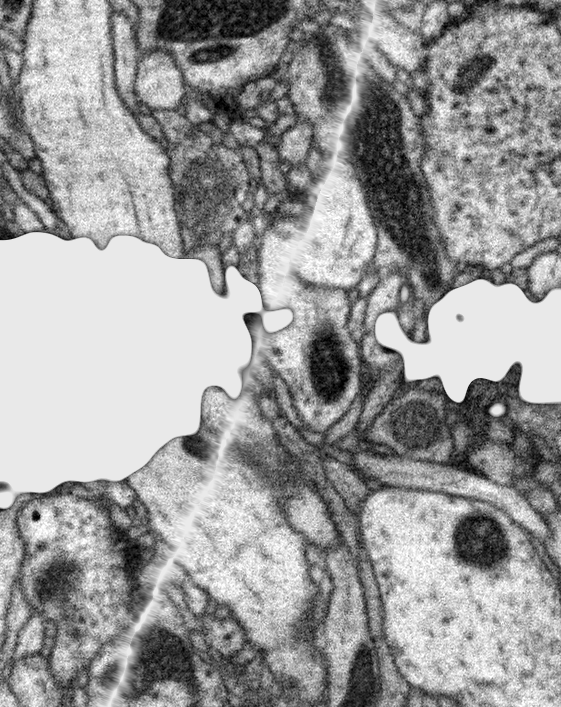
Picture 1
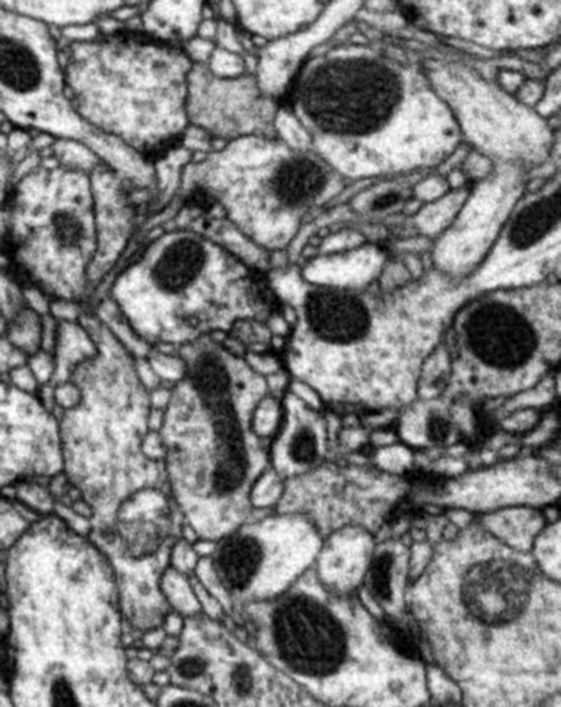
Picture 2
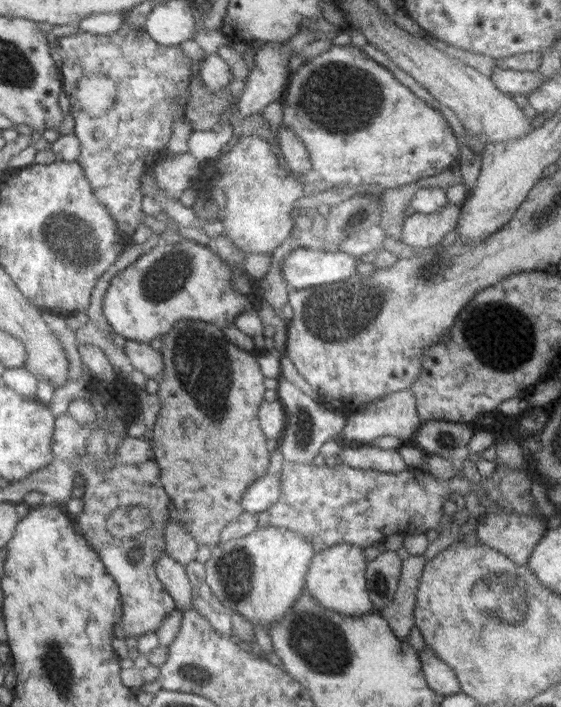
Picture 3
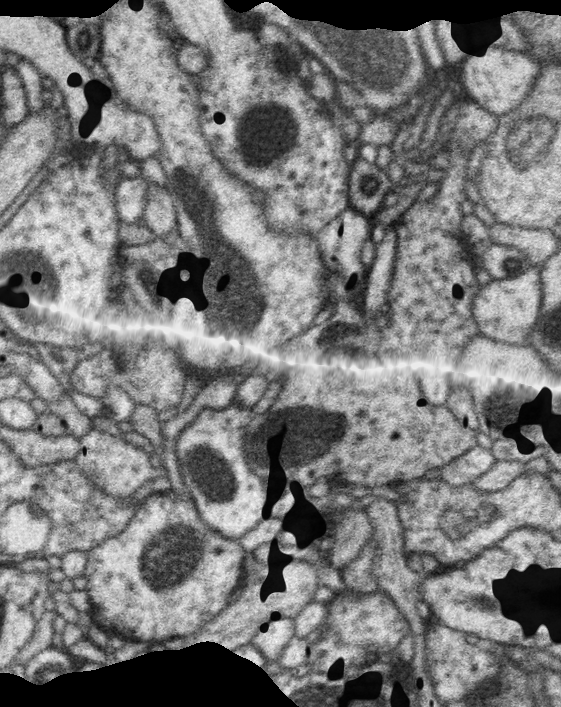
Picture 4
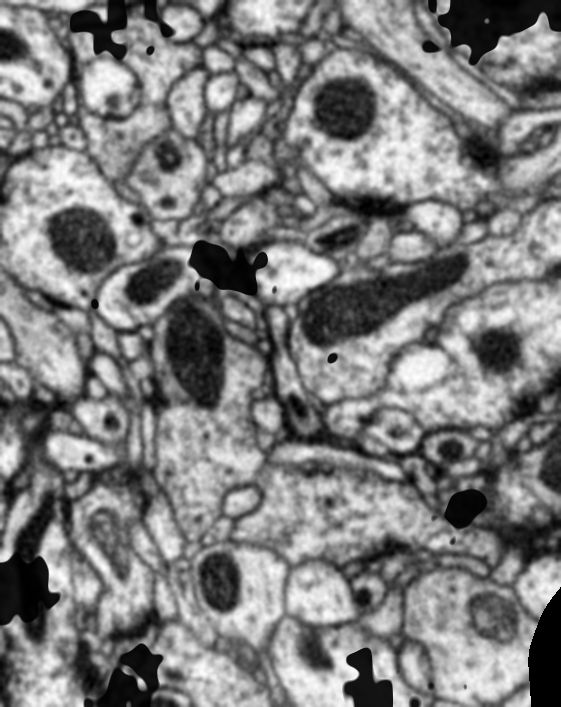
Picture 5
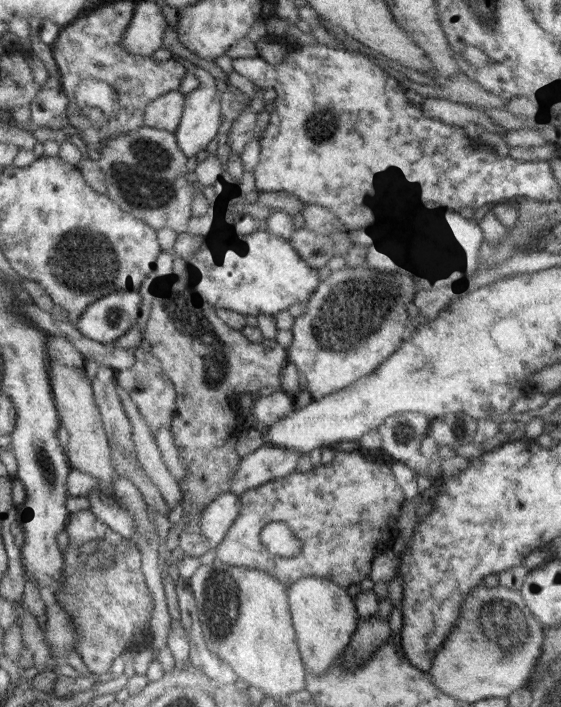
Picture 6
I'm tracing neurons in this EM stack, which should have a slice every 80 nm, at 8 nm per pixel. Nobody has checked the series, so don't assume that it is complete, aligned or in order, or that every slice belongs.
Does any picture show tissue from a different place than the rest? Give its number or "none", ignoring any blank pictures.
1

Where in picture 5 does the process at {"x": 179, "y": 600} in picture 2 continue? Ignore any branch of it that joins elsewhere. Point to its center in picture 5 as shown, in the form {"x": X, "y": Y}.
{"x": 145, "y": 547}

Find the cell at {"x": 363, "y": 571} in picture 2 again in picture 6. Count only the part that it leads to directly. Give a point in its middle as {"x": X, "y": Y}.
{"x": 324, "y": 617}

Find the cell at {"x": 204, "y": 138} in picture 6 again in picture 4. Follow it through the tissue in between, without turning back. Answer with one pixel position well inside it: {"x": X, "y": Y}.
{"x": 15, "y": 412}

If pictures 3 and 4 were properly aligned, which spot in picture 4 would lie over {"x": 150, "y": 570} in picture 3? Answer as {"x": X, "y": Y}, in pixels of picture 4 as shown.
{"x": 499, "y": 494}

